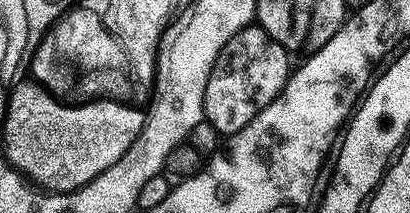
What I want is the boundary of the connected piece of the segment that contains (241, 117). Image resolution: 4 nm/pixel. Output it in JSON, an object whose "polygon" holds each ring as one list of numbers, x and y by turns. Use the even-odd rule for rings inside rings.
{"polygon":[[259,25,247,26,235,34,230,44,226,44,226,48,222,48,216,57,210,72,204,97,204,121,209,122,220,136,231,136,246,128,246,124,250,124,250,120,254,120,254,116,258,116,266,104,274,101,288,83,288,58,289,51,273,41]]}

